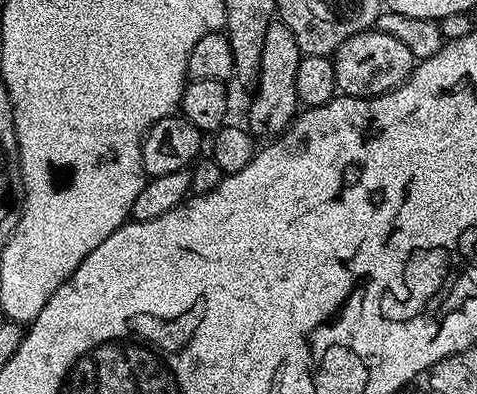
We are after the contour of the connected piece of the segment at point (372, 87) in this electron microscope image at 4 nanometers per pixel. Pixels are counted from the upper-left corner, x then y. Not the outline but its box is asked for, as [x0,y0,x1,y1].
[331,27,415,97]

